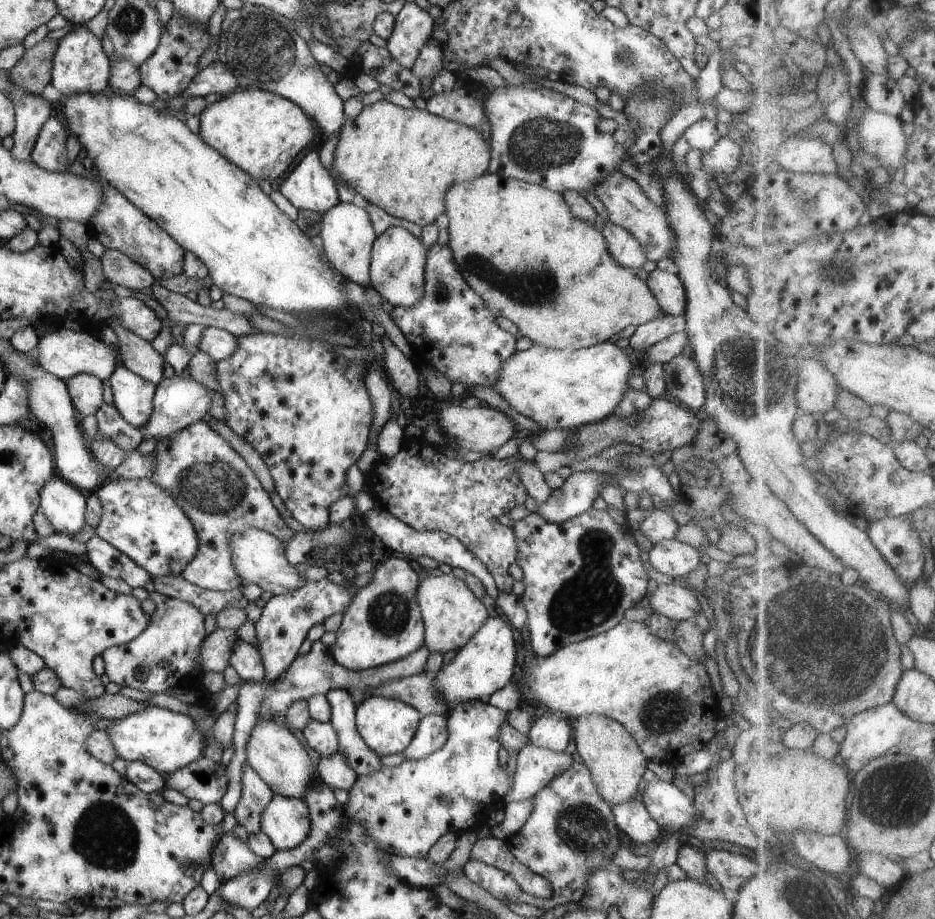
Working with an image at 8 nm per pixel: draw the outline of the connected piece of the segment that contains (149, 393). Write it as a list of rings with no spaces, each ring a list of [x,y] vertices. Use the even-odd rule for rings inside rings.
[[[122,364],[116,367],[109,381],[113,392],[113,405],[122,418],[130,426],[143,429],[153,413],[156,385],[140,378]]]

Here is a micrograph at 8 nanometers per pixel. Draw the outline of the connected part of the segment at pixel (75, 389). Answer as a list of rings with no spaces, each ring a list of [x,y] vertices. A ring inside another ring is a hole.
[[[80,373],[67,381],[69,395],[80,417],[92,416],[103,405],[104,384],[94,375]]]

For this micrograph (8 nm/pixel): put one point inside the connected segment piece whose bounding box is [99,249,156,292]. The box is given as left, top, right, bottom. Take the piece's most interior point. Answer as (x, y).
(118, 268)

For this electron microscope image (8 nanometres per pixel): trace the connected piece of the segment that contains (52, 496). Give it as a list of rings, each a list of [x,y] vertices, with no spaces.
[[[52,477],[40,491],[40,512],[49,518],[56,533],[70,538],[85,524],[86,493],[60,477]]]

